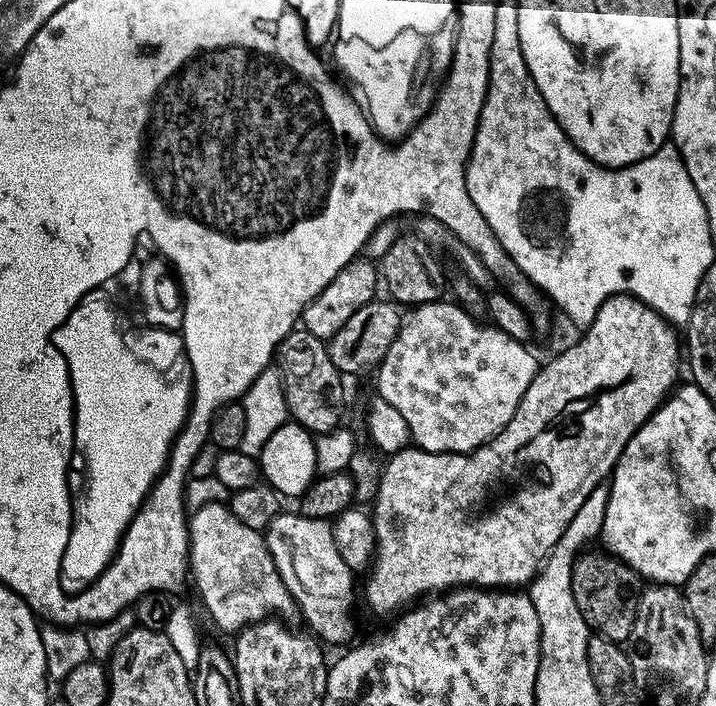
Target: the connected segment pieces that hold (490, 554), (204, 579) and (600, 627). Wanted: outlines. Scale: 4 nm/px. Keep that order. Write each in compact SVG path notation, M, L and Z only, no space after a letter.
M611 296L602 302L598 314L594 314L594 322L583 329L580 341L565 353L551 357L548 365L541 367L530 382L526 394L522 394L522 402L518 402L518 410L514 410L514 418L506 422L506 426L497 436L481 448L472 452L426 452L422 448L409 446L400 452L393 452L387 457L388 465L383 465L376 486L376 498L370 505L372 529L376 535L376 551L367 573L368 581L363 581L362 596L368 599L368 604L384 616L387 612L396 614L405 606L427 597L429 594L440 594L461 586L475 586L485 590L516 590L527 585L535 578L549 552L556 547L562 534L568 528L568 523L578 514L578 506L586 502L590 490L594 486L605 483L612 475L622 450L630 442L630 438L645 422L656 413L656 409L668 399L670 393L677 387L676 363L682 360L682 344L676 341L677 329L669 324L664 317L657 314L648 304L636 300L633 296Z
M227 503L202 506L188 516L188 567L191 583L196 583L196 592L200 595L209 618L224 632L235 634L248 624L257 624L259 620L272 617L288 618L291 612L297 611L296 601L290 590L286 590L274 566L274 560L264 541L264 532L238 522Z
M584 550L572 561L572 593L574 602L578 602L578 610L582 610L582 618L588 623L589 629L597 636L617 642L627 641L630 630L634 626L634 618L638 610L638 602L642 591L641 577L637 576L631 566L623 560L617 560L607 551L588 552Z

